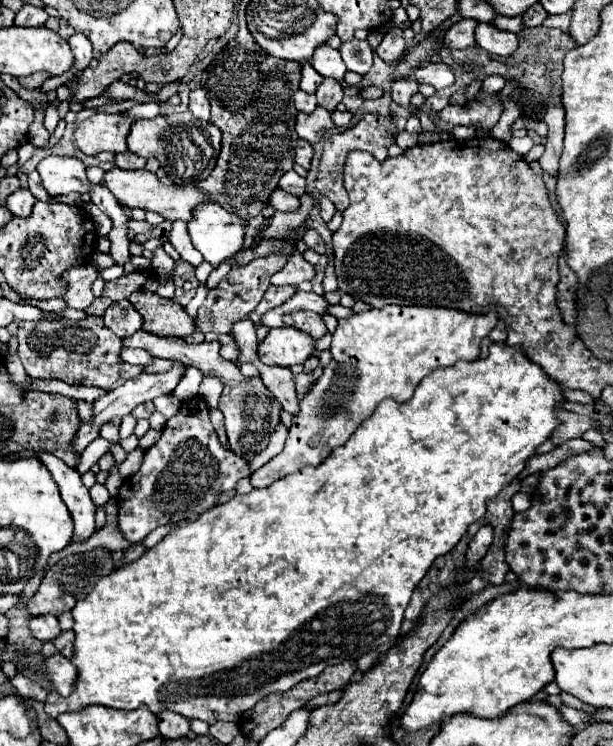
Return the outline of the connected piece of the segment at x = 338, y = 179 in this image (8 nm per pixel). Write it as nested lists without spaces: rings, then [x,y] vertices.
[[[367,113],[355,127],[339,133],[339,135],[331,135],[325,143],[325,149],[323,149],[323,157],[321,157],[321,165],[319,165],[319,175],[317,175],[317,189],[329,197],[337,211],[343,211],[345,207],[349,207],[349,197],[347,197],[347,191],[343,187],[343,165],[347,161],[347,155],[355,149],[359,151],[370,152],[374,157],[383,161],[387,159],[387,147],[395,141],[395,135],[391,131],[397,131],[395,127],[395,121],[389,117],[381,117],[377,113]]]

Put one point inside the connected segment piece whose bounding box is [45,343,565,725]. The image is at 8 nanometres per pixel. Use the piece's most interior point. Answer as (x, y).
(255, 595)

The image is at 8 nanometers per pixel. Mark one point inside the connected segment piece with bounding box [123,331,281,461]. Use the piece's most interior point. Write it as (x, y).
(251, 411)

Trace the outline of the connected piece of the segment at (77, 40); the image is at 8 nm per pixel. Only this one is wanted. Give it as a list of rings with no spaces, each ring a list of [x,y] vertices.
[[[75,33],[69,37],[69,47],[75,55],[75,69],[83,69],[93,59],[93,47],[83,33]]]

